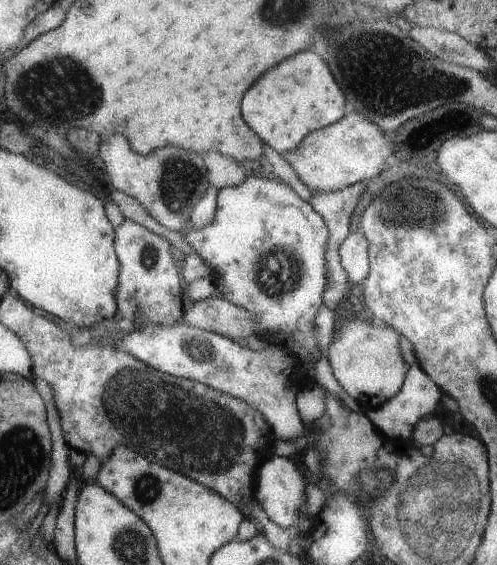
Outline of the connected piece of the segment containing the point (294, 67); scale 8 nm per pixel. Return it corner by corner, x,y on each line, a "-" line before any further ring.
300,52
270,68
244,96
242,112
250,128
281,155
293,151
312,131
339,122
344,112
342,91
322,59
312,52

